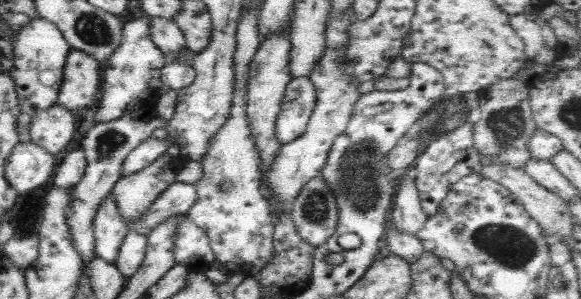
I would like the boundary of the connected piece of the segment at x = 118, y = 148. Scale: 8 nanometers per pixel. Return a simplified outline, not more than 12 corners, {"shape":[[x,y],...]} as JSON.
{"shape":[[139,110],[90,128],[65,211],[82,268],[123,159],[167,120]]}

